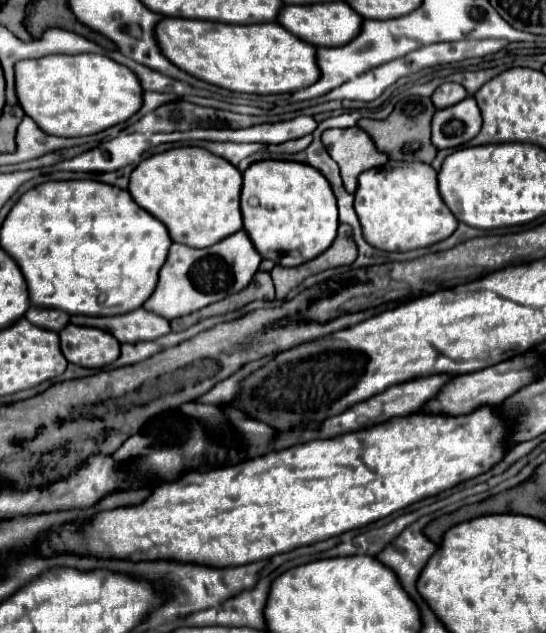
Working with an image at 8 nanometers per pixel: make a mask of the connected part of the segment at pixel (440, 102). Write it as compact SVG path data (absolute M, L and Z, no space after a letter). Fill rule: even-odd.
M445 82L445 84L441 84L441 86L433 92L431 102L435 104L437 110L441 110L441 108L449 108L449 106L461 102L465 96L467 96L467 92L465 92L465 88L463 88L461 84Z

